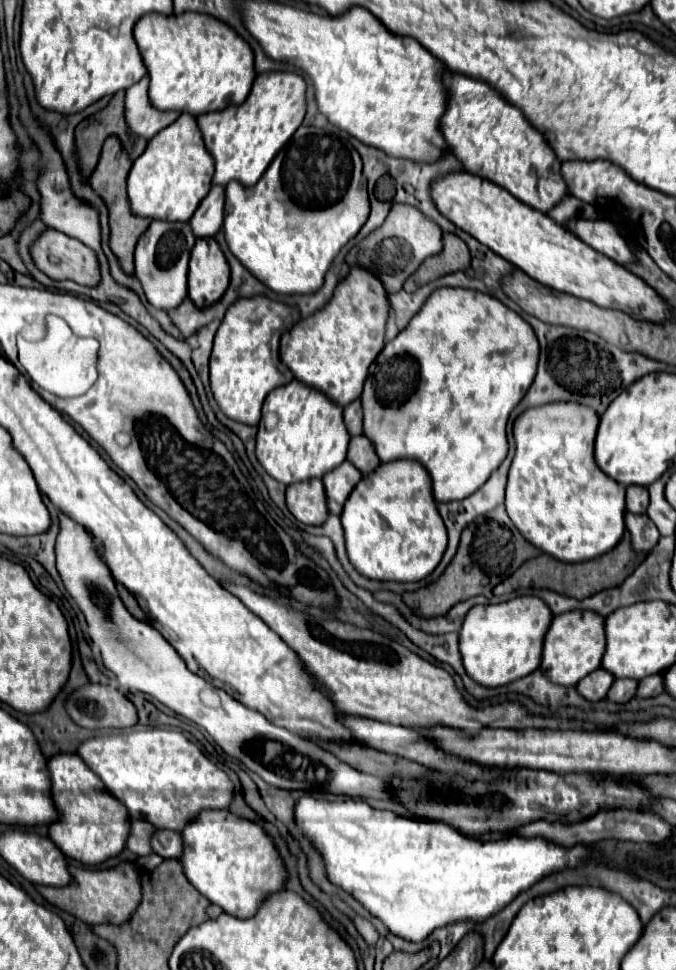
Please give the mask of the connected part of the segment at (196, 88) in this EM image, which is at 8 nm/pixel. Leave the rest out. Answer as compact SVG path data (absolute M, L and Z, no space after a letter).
M157 12L143 14L135 24L135 42L139 44L141 56L151 78L149 98L159 110L185 110L193 116L211 110L223 110L229 104L241 104L247 98L255 80L255 60L251 46L235 32L235 28L223 24L221 20L215 20L213 16L199 16L199 12L183 12L171 16L163 16Z

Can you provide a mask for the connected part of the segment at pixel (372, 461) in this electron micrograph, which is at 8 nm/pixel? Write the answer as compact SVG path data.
M363 434L351 438L347 460L351 460L363 474L373 472L381 464L379 456L375 456L375 448L373 448L371 440L367 440L367 436L363 436Z

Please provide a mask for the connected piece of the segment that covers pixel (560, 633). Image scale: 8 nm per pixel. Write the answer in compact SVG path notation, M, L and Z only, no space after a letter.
M563 612L553 618L545 636L541 662L541 670L551 682L575 686L581 678L599 668L599 660L603 658L603 648L607 642L603 636L603 620L605 618L597 612Z

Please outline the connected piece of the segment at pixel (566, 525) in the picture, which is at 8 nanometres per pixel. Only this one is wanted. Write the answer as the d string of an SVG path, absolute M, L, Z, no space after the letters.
M567 402L529 408L513 424L517 450L507 482L507 514L533 546L563 562L601 556L625 532L625 486L597 468L593 456L597 426L597 412Z

